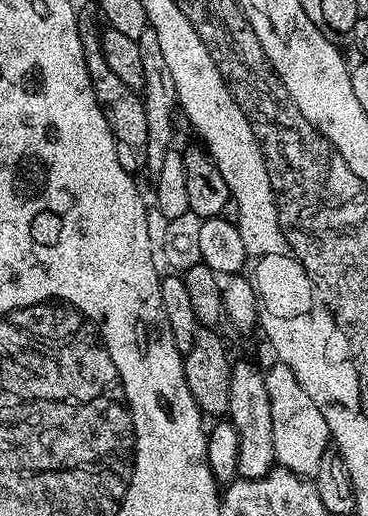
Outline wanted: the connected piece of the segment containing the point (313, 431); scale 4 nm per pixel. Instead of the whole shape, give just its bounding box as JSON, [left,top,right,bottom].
[265,364,331,479]

